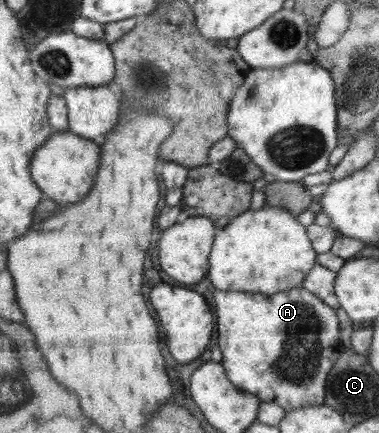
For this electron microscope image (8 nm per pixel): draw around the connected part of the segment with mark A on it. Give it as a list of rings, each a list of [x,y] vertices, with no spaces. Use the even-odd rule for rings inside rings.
[[[301,286],[271,295],[215,290],[215,302],[219,316],[217,342],[223,350],[223,362],[220,363],[226,370],[226,376],[237,388],[262,397],[264,402],[278,404],[286,413],[324,404],[327,377],[343,348],[339,340],[336,310],[327,307],[320,298]]]

